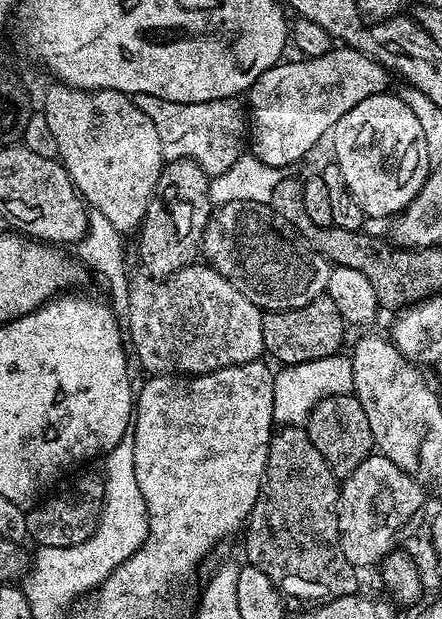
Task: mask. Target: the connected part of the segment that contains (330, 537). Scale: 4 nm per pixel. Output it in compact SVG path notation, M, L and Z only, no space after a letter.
M296 425L278 428L269 440L265 481L261 484L243 534L248 564L259 567L259 571L263 571L263 575L267 575L267 579L271 579L286 598L298 597L301 601L309 601L305 603L324 603L337 597L351 597L358 592L358 570L347 563L347 555L343 555L339 543L337 500L340 497L339 479L329 469L327 459L315 451L315 443L311 443L308 432Z

